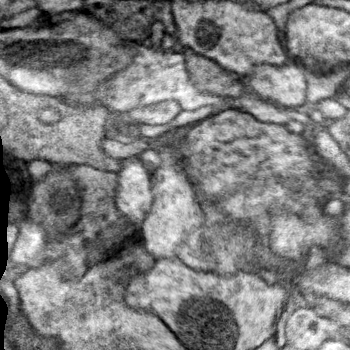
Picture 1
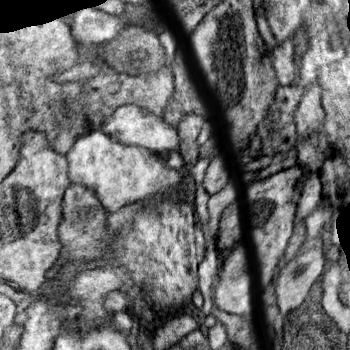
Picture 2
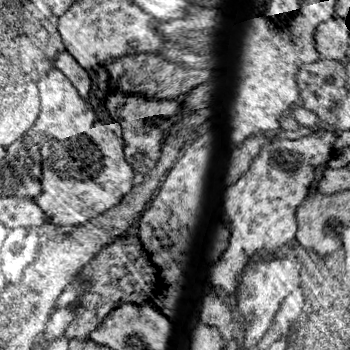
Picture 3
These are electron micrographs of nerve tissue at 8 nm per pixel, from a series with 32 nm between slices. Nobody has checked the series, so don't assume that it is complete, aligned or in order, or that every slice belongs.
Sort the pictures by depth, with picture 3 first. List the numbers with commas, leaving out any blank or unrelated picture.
3, 1, 2

